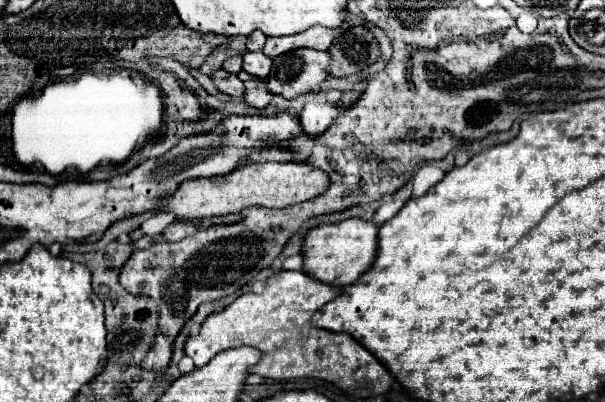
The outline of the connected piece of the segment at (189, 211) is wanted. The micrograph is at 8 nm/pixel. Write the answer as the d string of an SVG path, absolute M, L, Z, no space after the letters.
M253 163L235 169L223 177L191 179L185 181L173 195L163 199L163 211L173 211L179 219L203 219L215 215L239 213L245 207L271 207L283 209L301 201L315 199L327 191L329 175L307 163Z

